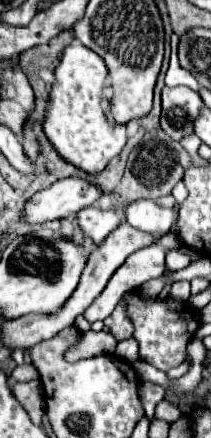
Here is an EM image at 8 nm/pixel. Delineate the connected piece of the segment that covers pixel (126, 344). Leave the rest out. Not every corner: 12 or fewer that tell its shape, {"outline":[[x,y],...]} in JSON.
{"outline":[[122,340],[116,346],[116,356],[128,362],[138,360],[138,342]]}

